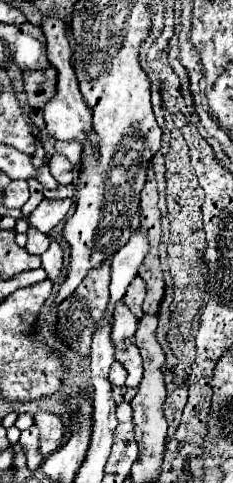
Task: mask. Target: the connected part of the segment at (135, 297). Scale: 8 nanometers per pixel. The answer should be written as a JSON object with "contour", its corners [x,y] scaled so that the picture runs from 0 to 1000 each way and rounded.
{"contour":[[[575,573],[575,582],[558,586],[541,611],[532,611],[532,627],[549,631],[549,640],[601,660],[618,652],[609,644],[609,623],[618,623],[627,598],[618,598],[618,582],[601,573]]]}

